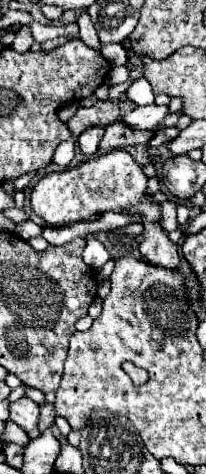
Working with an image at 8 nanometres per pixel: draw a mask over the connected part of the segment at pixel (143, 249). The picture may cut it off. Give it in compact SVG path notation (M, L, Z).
M111 149L107 153L97 153L89 161L57 173L47 173L41 177L31 189L29 201L31 209L51 227L71 225L79 221L91 221L107 211L123 213L123 215L141 215L137 223L143 225L141 243L137 251L143 261L161 265L161 267L177 267L179 245L169 239L169 233L161 227L161 203L147 193L149 177L143 173L143 167L133 161L133 157L125 149Z

